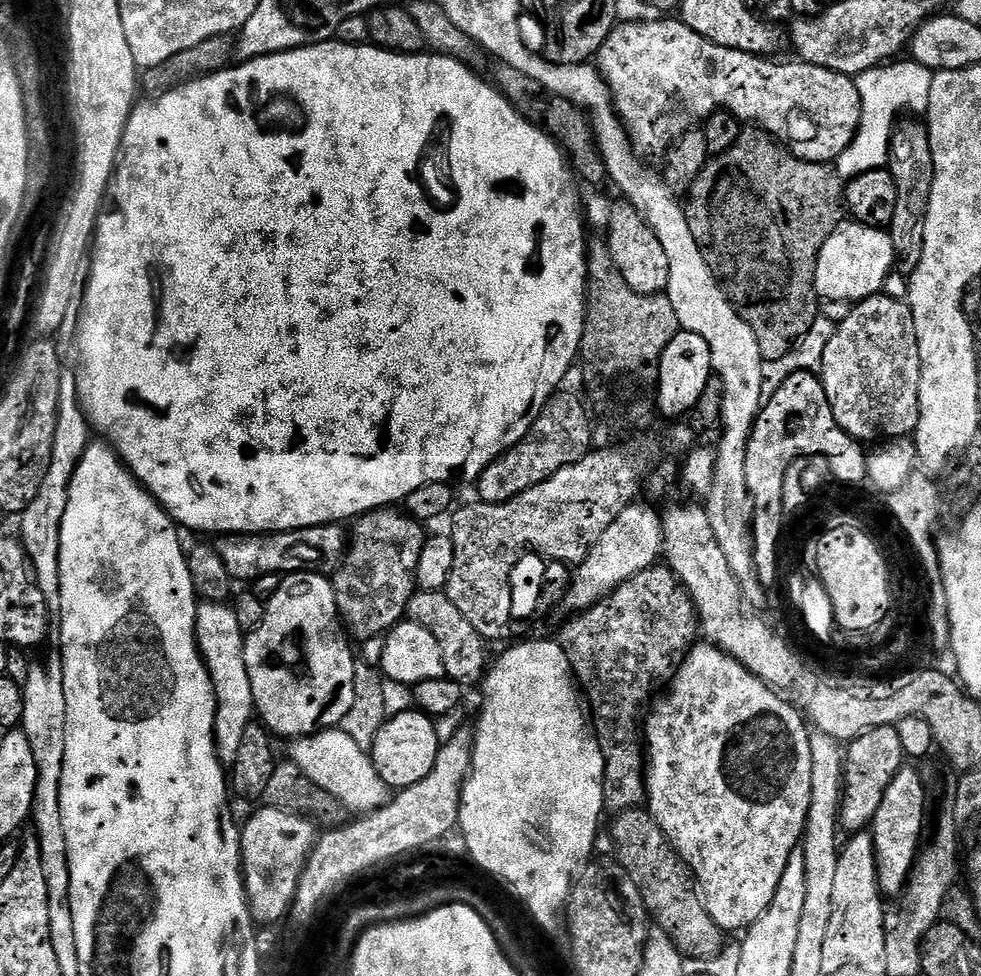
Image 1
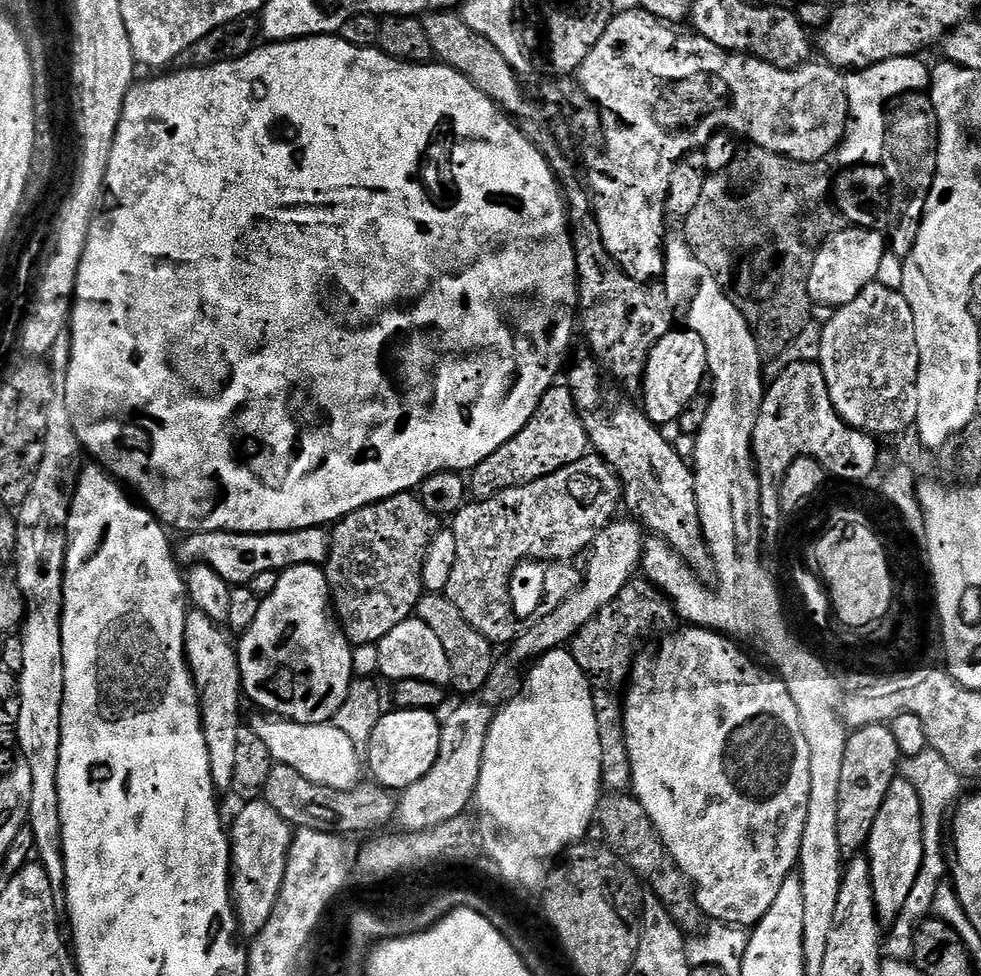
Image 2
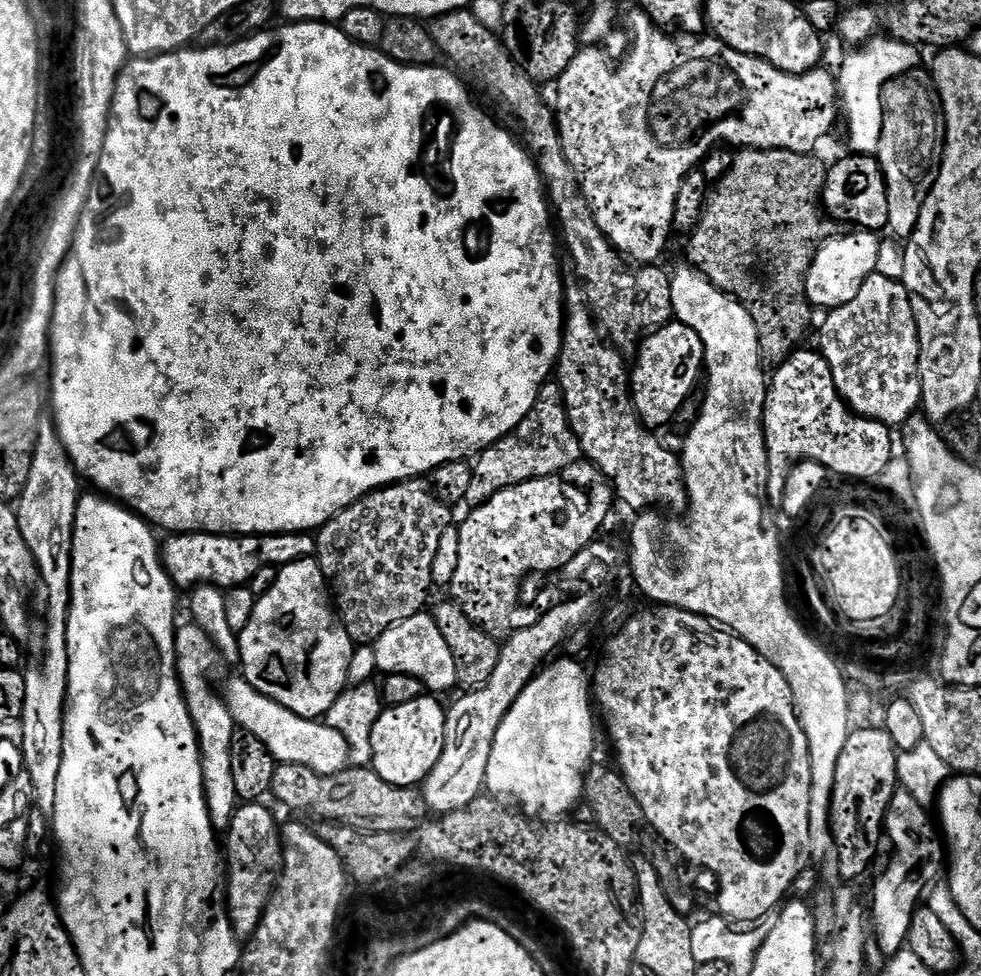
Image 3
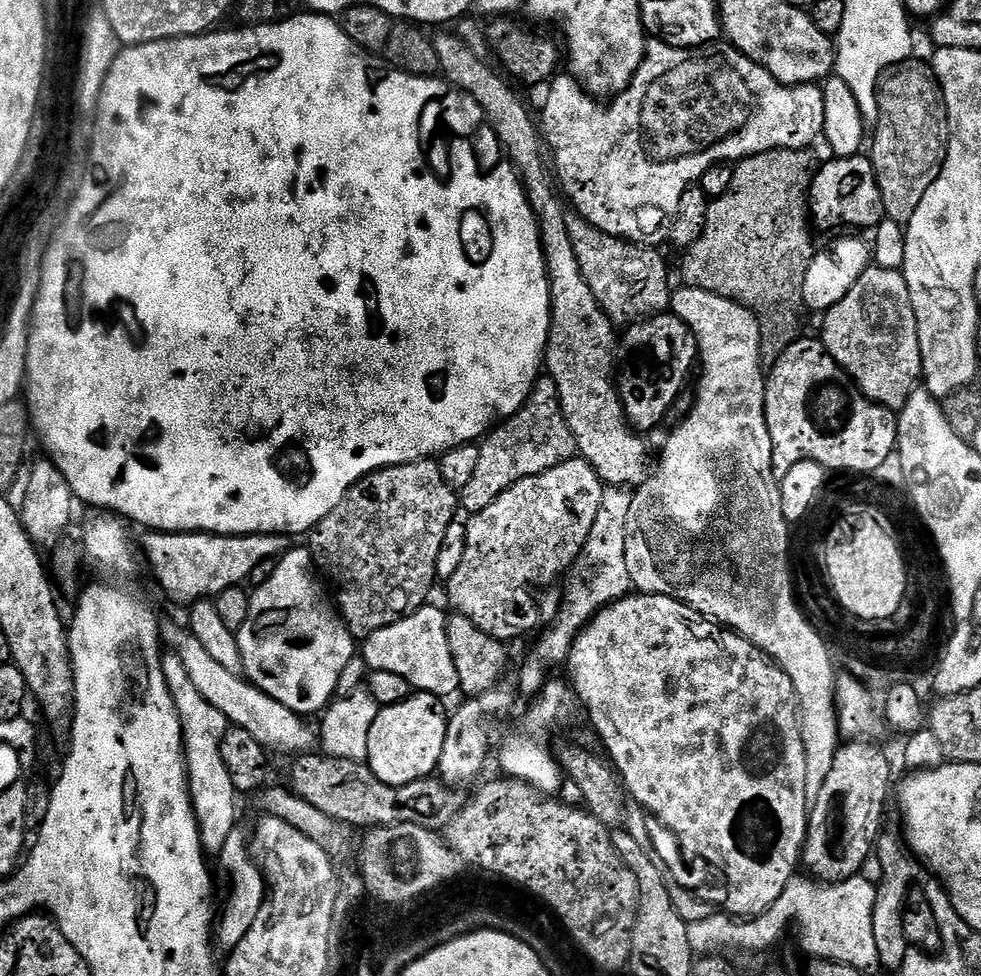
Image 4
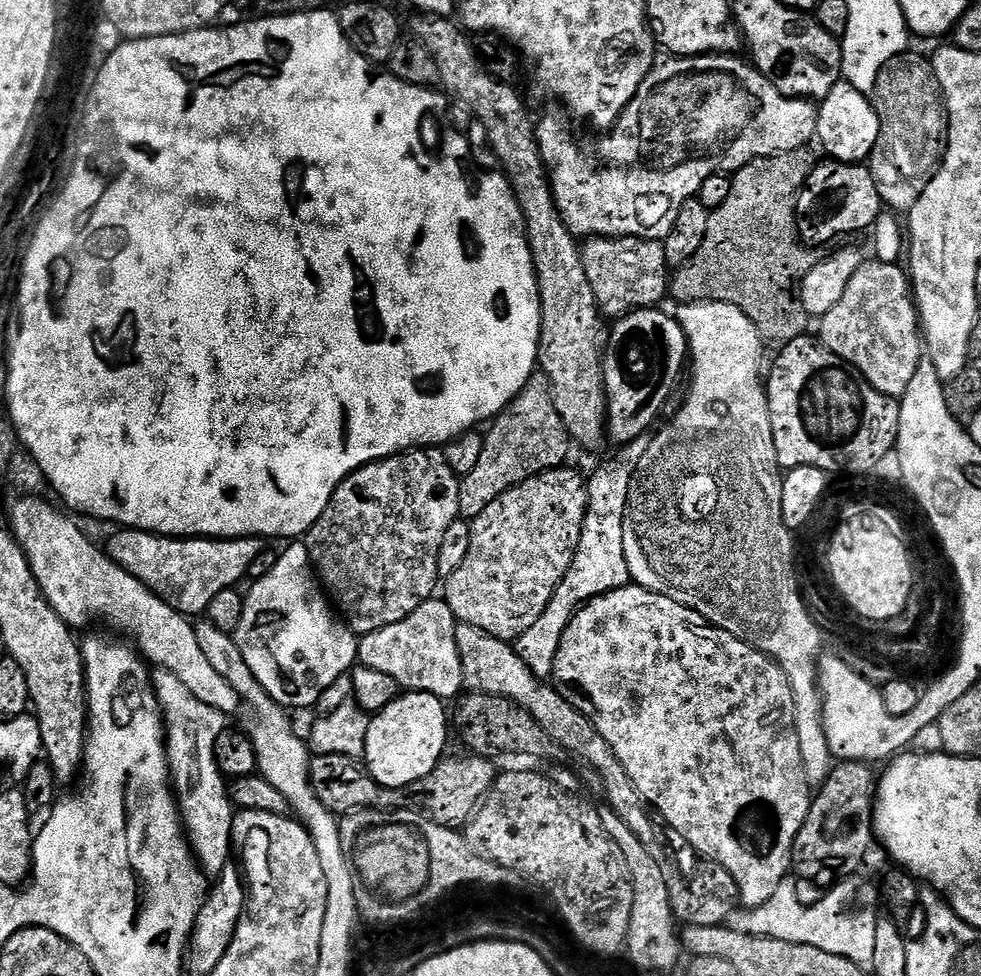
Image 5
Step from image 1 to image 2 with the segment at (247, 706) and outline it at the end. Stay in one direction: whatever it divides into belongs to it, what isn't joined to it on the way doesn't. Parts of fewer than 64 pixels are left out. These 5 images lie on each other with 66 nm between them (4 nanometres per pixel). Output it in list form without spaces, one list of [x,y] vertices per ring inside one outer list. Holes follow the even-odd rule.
[[[192,610],[186,618],[184,653],[188,659],[188,668],[192,672],[192,680],[196,683],[196,692],[200,696],[202,730],[206,734],[206,746],[210,754],[212,781],[215,782],[217,789],[228,790],[232,787],[234,761],[238,754],[238,730],[242,727],[238,648],[233,637],[215,620]]]

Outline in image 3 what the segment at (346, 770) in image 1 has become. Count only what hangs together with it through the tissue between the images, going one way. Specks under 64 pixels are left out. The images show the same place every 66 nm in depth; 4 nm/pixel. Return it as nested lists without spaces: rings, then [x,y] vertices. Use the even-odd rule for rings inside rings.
[[[236,674],[233,680],[226,681],[224,688],[222,684],[222,695],[236,727],[260,739],[279,763],[306,766],[319,776],[339,776],[349,767],[346,738],[342,738],[342,734],[338,734],[338,730],[331,728],[327,722],[307,720],[286,710],[286,706],[254,690],[254,686],[250,686],[250,682],[246,682],[240,674]]]

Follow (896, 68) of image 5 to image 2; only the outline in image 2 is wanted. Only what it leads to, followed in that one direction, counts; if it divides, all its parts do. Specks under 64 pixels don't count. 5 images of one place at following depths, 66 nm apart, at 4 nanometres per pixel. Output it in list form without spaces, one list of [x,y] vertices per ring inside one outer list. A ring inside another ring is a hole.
[[[923,91],[906,93],[895,101],[894,106],[896,109],[891,109],[888,117],[882,161],[890,189],[890,223],[886,228],[886,244],[892,254],[904,260],[914,250],[914,242],[918,242],[918,230],[930,198],[930,186],[934,186],[940,131],[931,95]]]

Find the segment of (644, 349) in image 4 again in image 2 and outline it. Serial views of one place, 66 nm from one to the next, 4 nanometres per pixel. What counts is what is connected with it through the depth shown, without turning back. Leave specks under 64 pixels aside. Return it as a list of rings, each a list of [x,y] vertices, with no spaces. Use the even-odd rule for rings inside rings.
[[[687,330],[667,332],[650,350],[644,379],[642,381],[642,407],[651,424],[665,426],[675,425],[680,415],[690,406],[694,397],[701,395],[706,377],[709,375],[706,358],[706,342],[698,338],[698,334]]]

